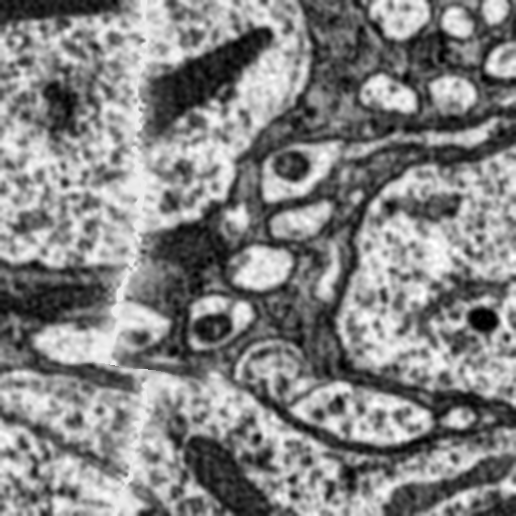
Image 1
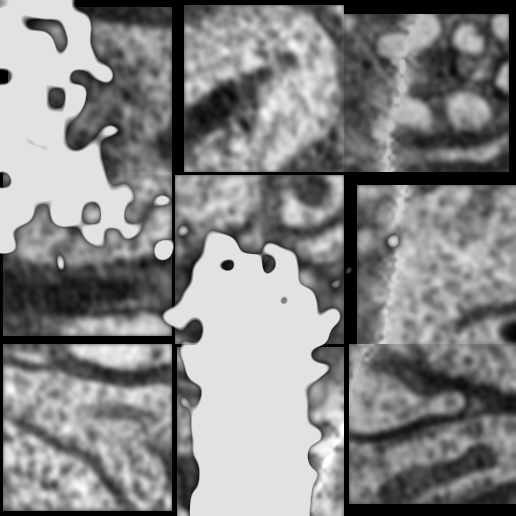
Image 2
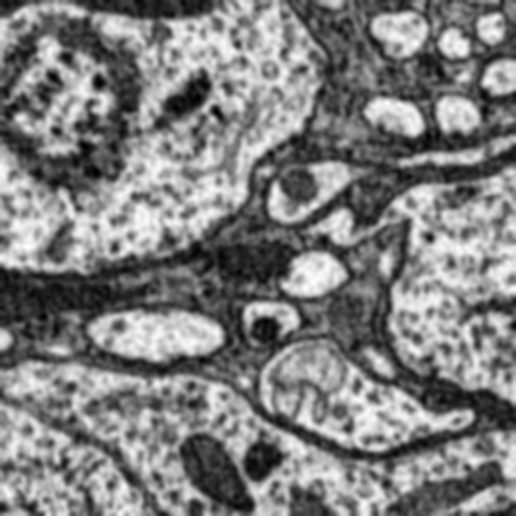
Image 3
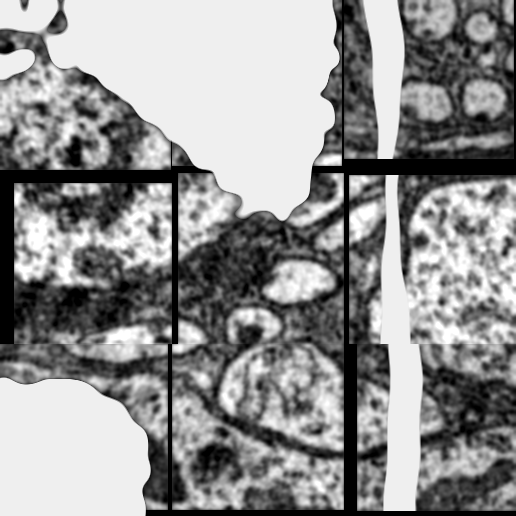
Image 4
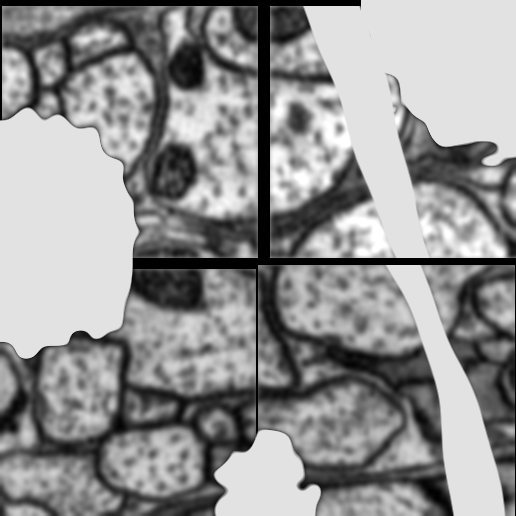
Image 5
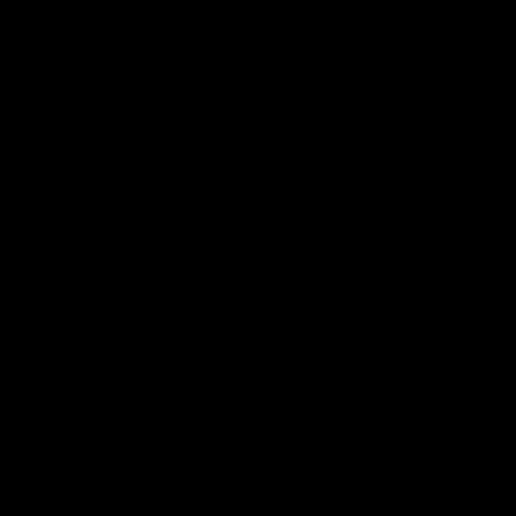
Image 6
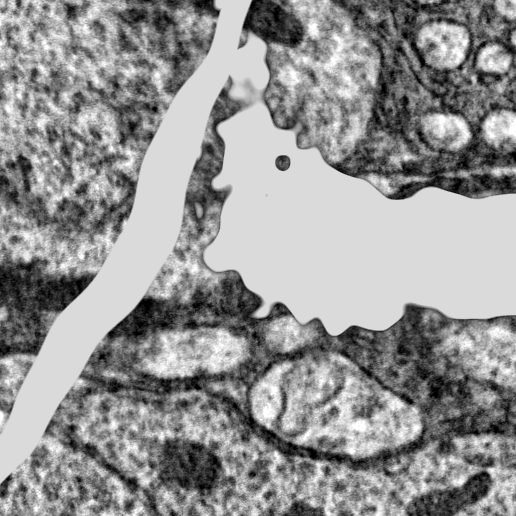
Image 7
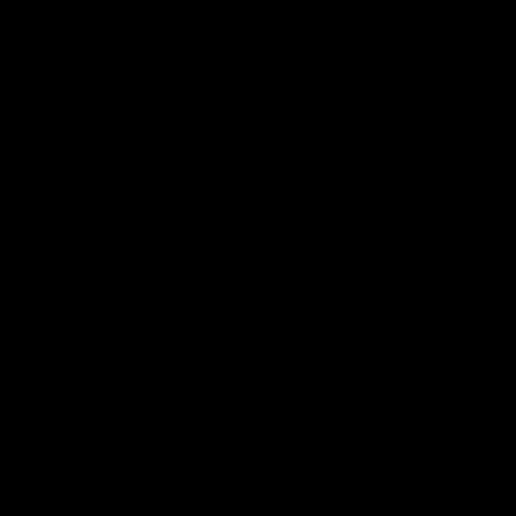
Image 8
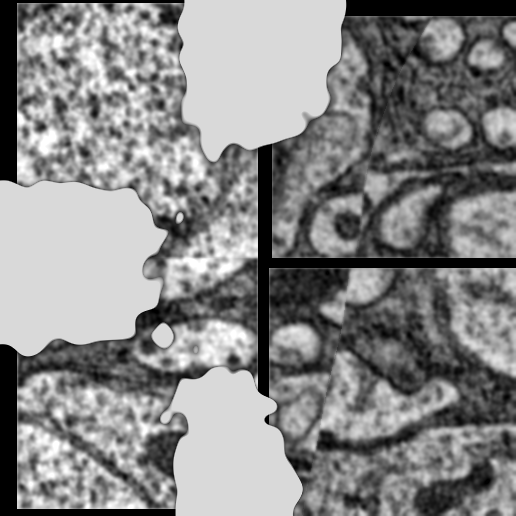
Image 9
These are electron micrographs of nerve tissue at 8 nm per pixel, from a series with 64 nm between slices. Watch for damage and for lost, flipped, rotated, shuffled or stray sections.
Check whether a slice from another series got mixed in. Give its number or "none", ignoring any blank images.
5

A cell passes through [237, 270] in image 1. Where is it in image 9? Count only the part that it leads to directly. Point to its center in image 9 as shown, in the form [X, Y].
[360, 285]

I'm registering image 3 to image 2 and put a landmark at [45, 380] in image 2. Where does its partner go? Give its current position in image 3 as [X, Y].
[64, 371]

